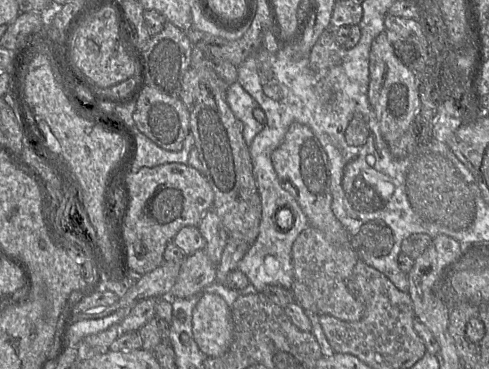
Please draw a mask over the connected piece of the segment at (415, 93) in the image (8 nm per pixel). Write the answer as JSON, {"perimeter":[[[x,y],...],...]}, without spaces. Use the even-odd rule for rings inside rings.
{"perimeter":[[[387,31],[373,41],[369,56],[368,99],[375,111],[384,140],[389,144],[407,132],[420,108],[418,76],[396,55]]]}

